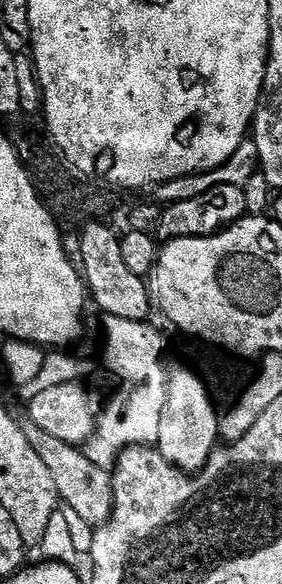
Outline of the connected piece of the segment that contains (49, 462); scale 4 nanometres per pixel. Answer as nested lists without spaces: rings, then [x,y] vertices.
[[[27,424],[25,431],[32,451],[36,451],[36,455],[40,455],[40,459],[44,462],[44,467],[52,471],[52,481],[56,483],[61,504],[75,518],[78,516],[84,524],[90,525],[89,527],[108,524],[114,510],[114,483],[111,474],[107,470],[96,467],[92,459],[88,459],[86,452],[79,446],[61,442],[55,436],[40,431],[40,427],[35,425]]]

